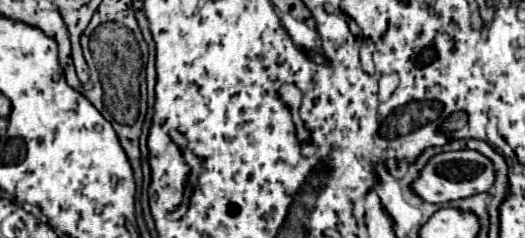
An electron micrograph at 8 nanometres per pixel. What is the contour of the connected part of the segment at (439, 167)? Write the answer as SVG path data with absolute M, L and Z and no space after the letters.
M451 151L451 153L441 153L429 159L425 169L419 173L417 181L413 183L413 189L417 195L429 203L447 203L455 199L465 199L477 193L485 193L493 187L495 183L495 169L493 163L481 155L479 151Z

